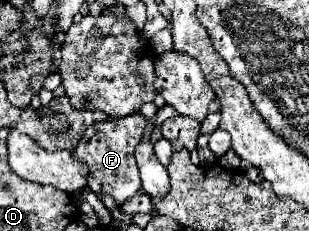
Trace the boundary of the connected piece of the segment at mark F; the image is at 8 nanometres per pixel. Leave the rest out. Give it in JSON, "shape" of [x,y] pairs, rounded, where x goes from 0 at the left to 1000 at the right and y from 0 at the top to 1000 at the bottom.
{"shape":[[[430,485],[398,511],[346,511],[307,528],[269,571],[249,641],[236,649],[236,684],[288,727],[282,814],[320,866],[333,866],[333,848],[359,848],[379,874],[379,892],[392,892],[450,831],[456,762],[430,658],[437,632],[456,615],[463,563],[469,563],[469,502],[456,485]]]}

